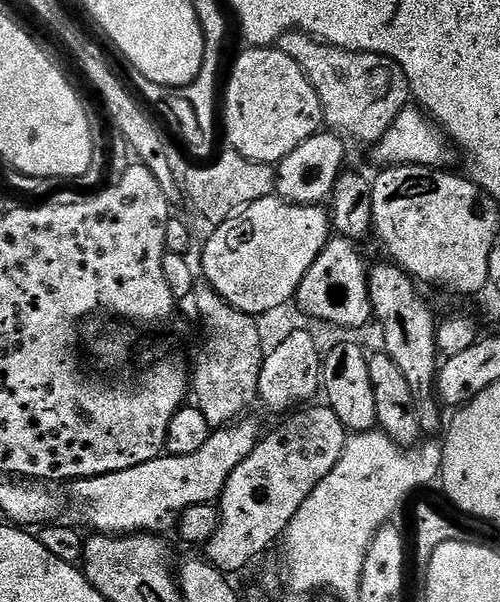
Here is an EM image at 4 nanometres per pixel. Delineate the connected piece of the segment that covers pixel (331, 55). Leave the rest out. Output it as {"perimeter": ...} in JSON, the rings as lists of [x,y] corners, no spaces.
{"perimeter":[[[302,31],[281,34],[277,48],[285,55],[289,55],[289,59],[293,59],[293,63],[297,63],[305,71],[309,83],[321,99],[324,122],[332,130],[342,134],[344,138],[352,137],[353,140],[360,141],[368,147],[378,145],[381,138],[389,131],[389,127],[393,127],[397,115],[401,115],[401,111],[408,108],[412,100],[411,84],[407,81],[405,71],[397,62],[388,57],[382,57],[376,53],[358,53],[342,49],[336,45],[326,44]]]}

